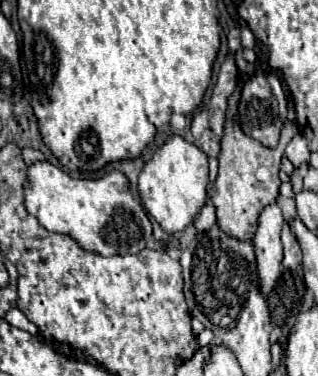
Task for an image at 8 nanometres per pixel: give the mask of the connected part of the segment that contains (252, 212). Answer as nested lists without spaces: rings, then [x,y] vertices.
[[[239,90],[229,98],[229,114],[227,114],[227,128],[221,142],[221,154],[219,154],[219,176],[215,180],[215,196],[213,204],[217,208],[217,224],[227,232],[233,234],[233,238],[253,238],[253,230],[257,226],[257,214],[261,212],[261,206],[267,206],[269,202],[277,200],[279,194],[279,160],[283,156],[285,144],[293,136],[293,124],[287,124],[283,130],[283,138],[277,148],[269,150],[261,146],[259,142],[253,142],[253,138],[245,138],[241,130],[237,130],[235,112],[237,112],[237,100]]]

